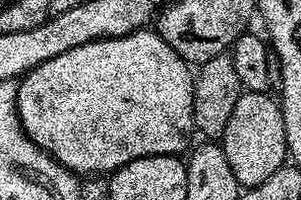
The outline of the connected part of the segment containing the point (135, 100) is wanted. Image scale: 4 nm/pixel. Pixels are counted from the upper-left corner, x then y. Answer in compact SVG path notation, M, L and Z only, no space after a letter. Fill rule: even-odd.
M145 28L135 30L133 34L127 34L121 38L103 38L97 42L82 44L78 48L70 48L70 52L62 52L62 56L54 56L42 64L38 64L19 79L16 87L16 114L20 117L20 126L24 129L28 139L34 144L38 144L38 148L45 150L55 162L65 168L70 168L72 173L77 176L83 176L83 174L88 174L84 176L108 176L118 168L130 164L130 160L138 160L142 156L162 156L163 154L180 156L189 149L188 137L194 134L192 125L193 81L194 74L189 63L184 62L182 56L178 56L178 52L174 52L174 48L170 48L170 44L166 44L166 40L162 40L162 36L155 29Z

